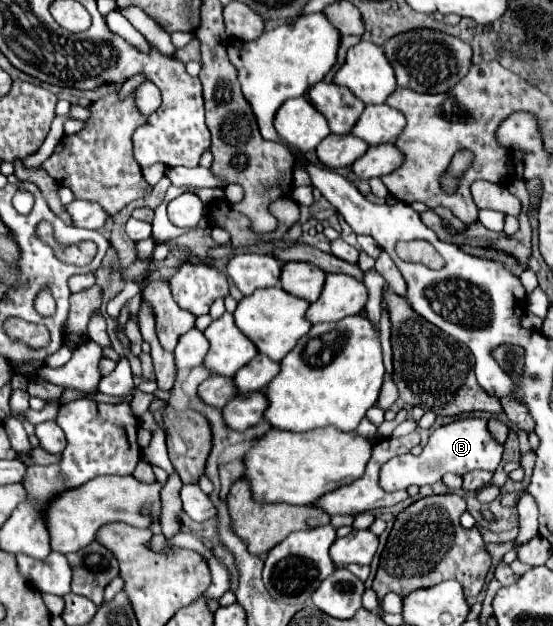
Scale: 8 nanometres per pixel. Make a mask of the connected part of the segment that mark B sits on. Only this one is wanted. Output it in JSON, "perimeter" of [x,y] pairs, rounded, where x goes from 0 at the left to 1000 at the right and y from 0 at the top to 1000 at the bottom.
{"perimeter":[[[834,668],[816,677],[805,677],[790,684],[776,706],[765,716],[761,728],[747,725],[729,725],[711,735],[703,735],[689,748],[689,776],[696,783],[732,783],[736,776],[769,776],[769,773],[787,773],[797,767],[801,757],[819,754],[819,757],[844,757],[852,751],[884,751],[895,754],[910,728],[910,709],[902,709],[884,684],[877,668]]]}

